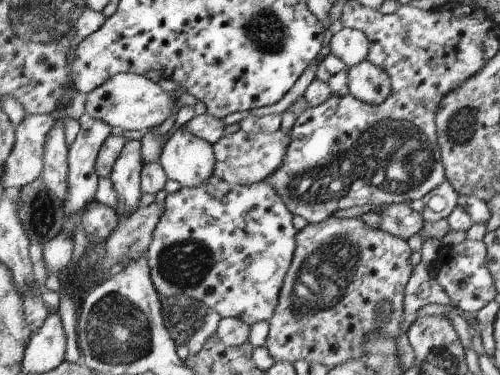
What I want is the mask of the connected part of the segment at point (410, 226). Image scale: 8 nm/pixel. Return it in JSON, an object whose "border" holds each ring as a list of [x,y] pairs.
{"border":[[[407,202],[392,203],[384,207],[379,213],[381,222],[378,228],[381,230],[387,230],[389,234],[408,240],[423,228],[424,218],[421,213],[409,207]]]}

